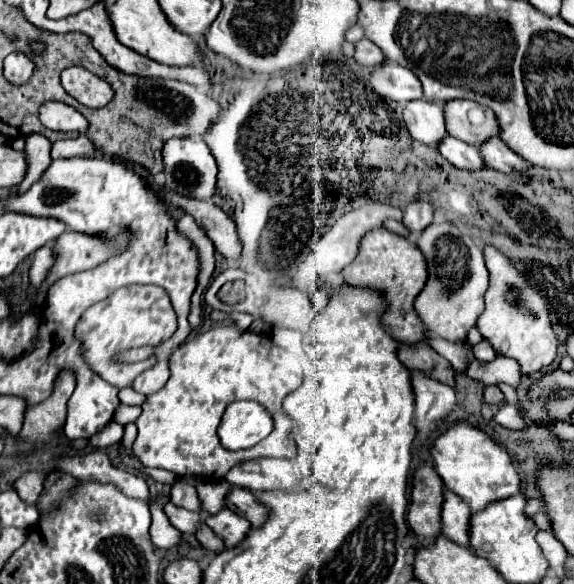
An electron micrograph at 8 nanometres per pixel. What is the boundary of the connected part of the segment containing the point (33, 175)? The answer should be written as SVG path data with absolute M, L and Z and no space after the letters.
M32 134L26 140L26 158L30 160L30 172L26 174L26 180L18 186L18 192L24 194L40 176L42 172L50 166L50 140L40 136L40 134Z

